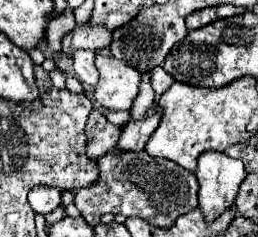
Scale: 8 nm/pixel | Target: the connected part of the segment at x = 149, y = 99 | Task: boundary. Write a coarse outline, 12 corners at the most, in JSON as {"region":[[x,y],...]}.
{"region":[[149,74],[139,86],[133,102],[131,120],[141,118],[153,102],[155,92],[149,86]]}

